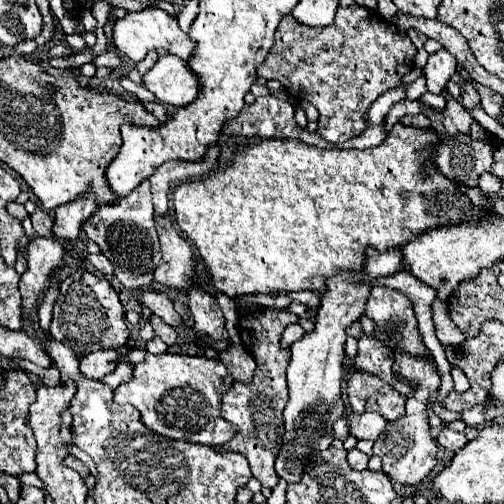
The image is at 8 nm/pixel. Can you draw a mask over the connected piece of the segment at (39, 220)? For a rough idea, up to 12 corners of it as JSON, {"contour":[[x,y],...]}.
{"contour":[[36,209],[30,219],[36,235],[52,237],[54,217]]}

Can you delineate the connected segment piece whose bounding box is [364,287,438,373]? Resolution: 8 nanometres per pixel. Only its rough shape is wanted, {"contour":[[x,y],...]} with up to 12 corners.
{"contour":[[372,287],[364,315],[376,339],[392,351],[424,355],[410,299],[390,287]]}

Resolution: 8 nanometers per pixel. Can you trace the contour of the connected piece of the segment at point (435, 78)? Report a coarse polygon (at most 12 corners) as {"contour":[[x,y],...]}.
{"contour":[[436,51],[424,67],[430,93],[442,93],[456,73],[456,59]]}

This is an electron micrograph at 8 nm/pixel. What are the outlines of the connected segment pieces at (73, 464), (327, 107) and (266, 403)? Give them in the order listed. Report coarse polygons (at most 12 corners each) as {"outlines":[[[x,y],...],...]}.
{"outlines":[[[68,455],[64,465],[78,471],[82,479],[90,475],[78,457]],[[354,3],[286,15],[258,77],[320,111],[342,145],[412,69],[404,29]],[[286,309],[240,319],[256,359],[252,383],[222,395],[222,417],[238,427],[230,445],[252,475],[274,489],[288,401]]]}

